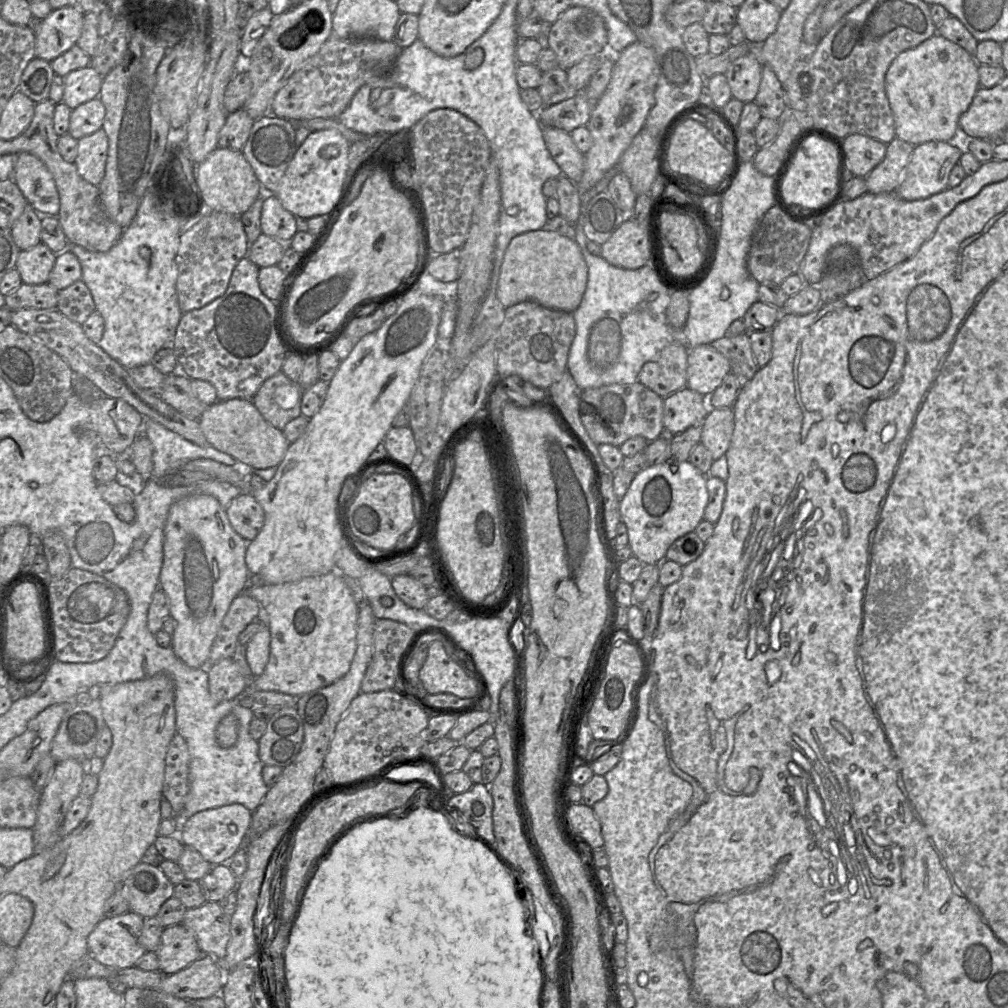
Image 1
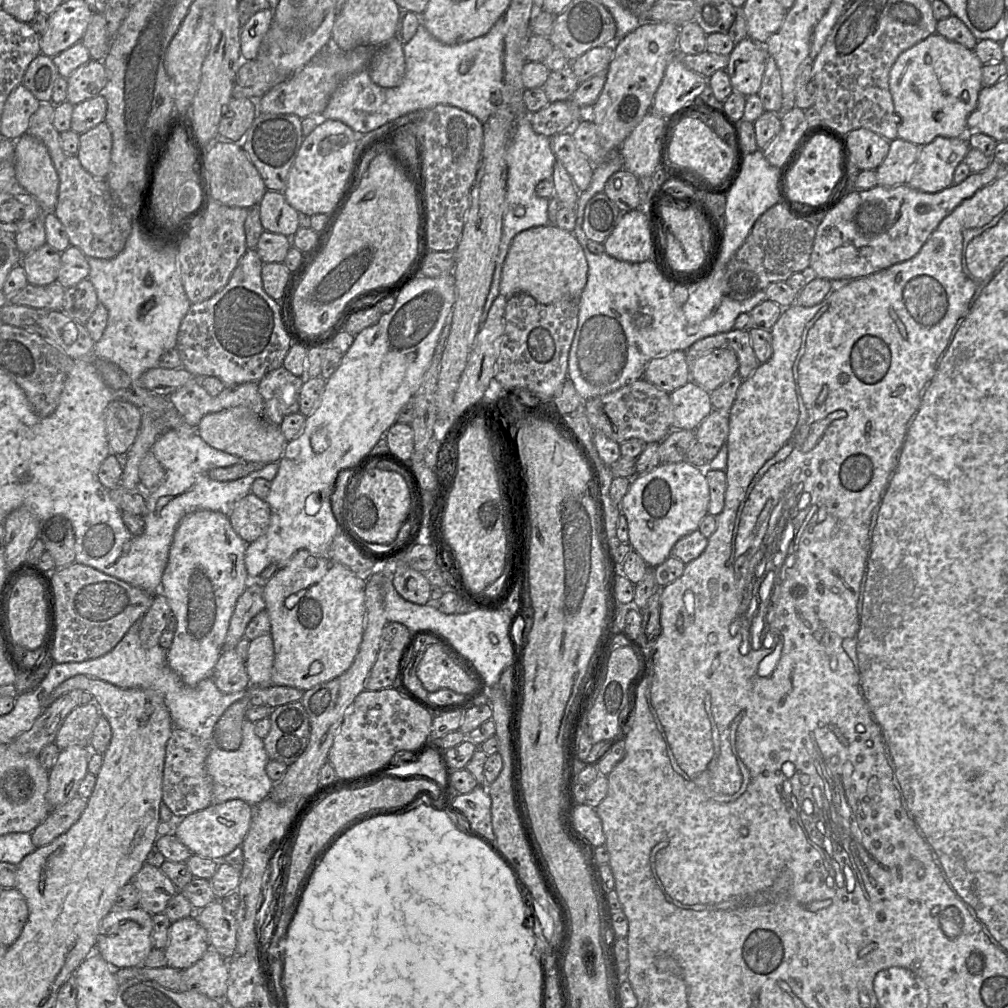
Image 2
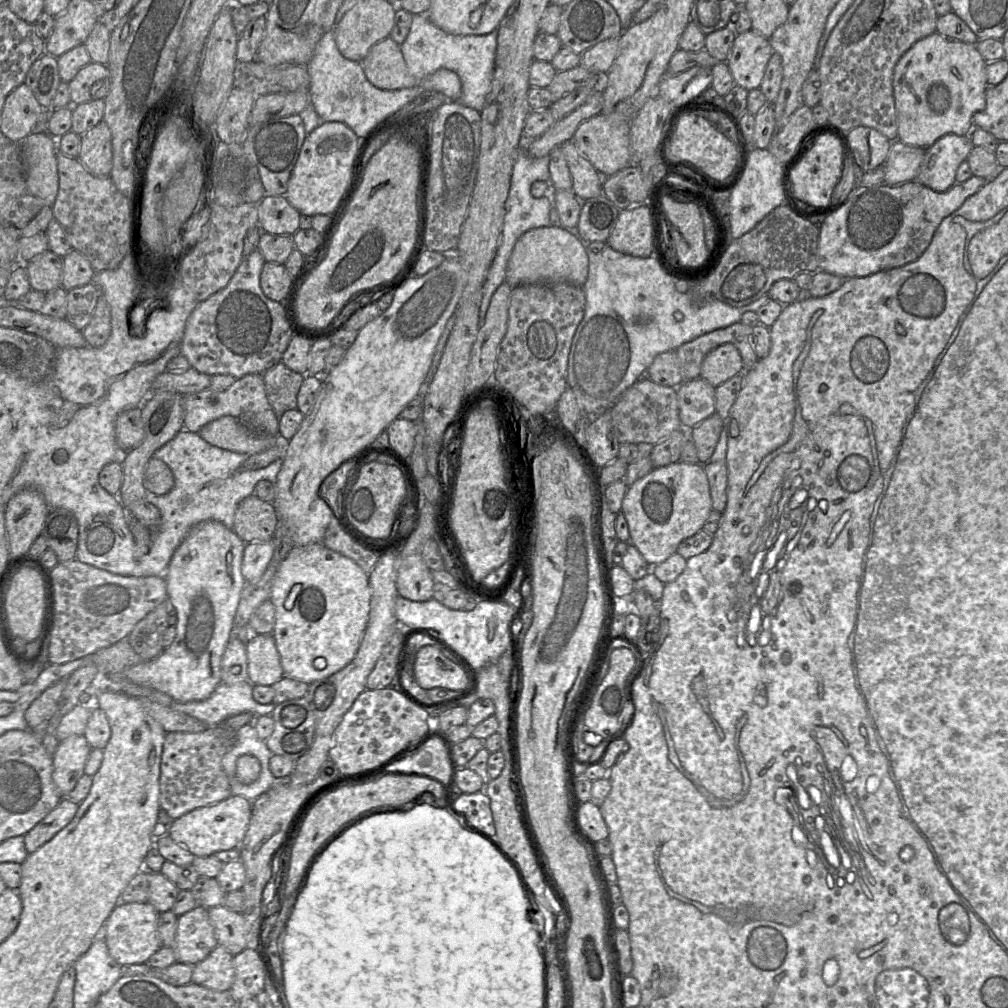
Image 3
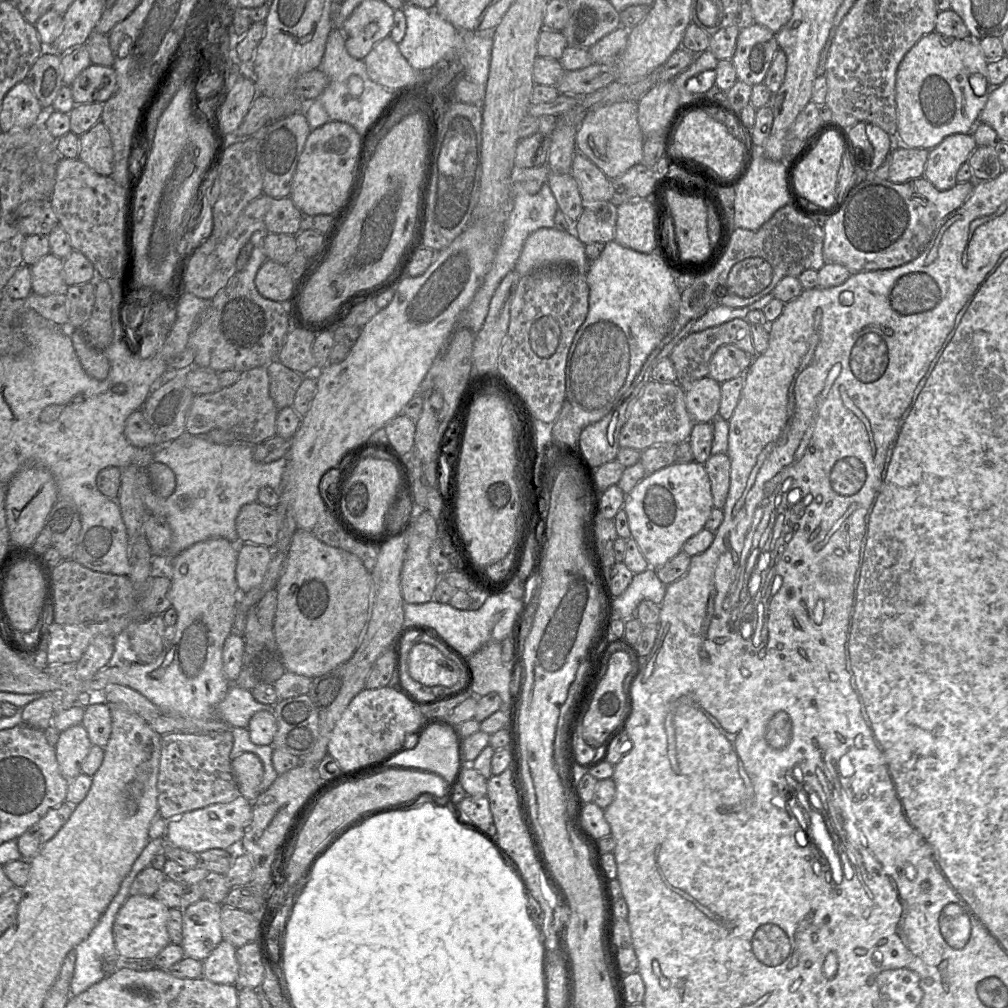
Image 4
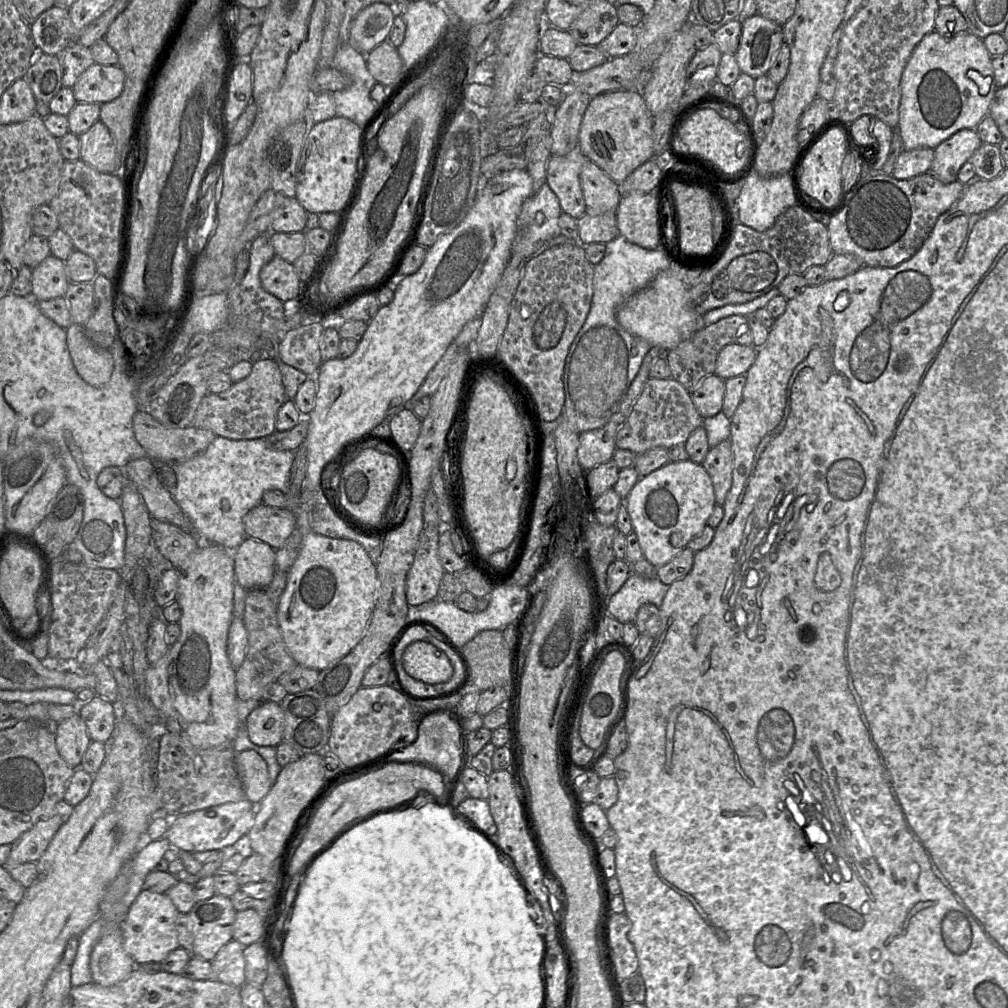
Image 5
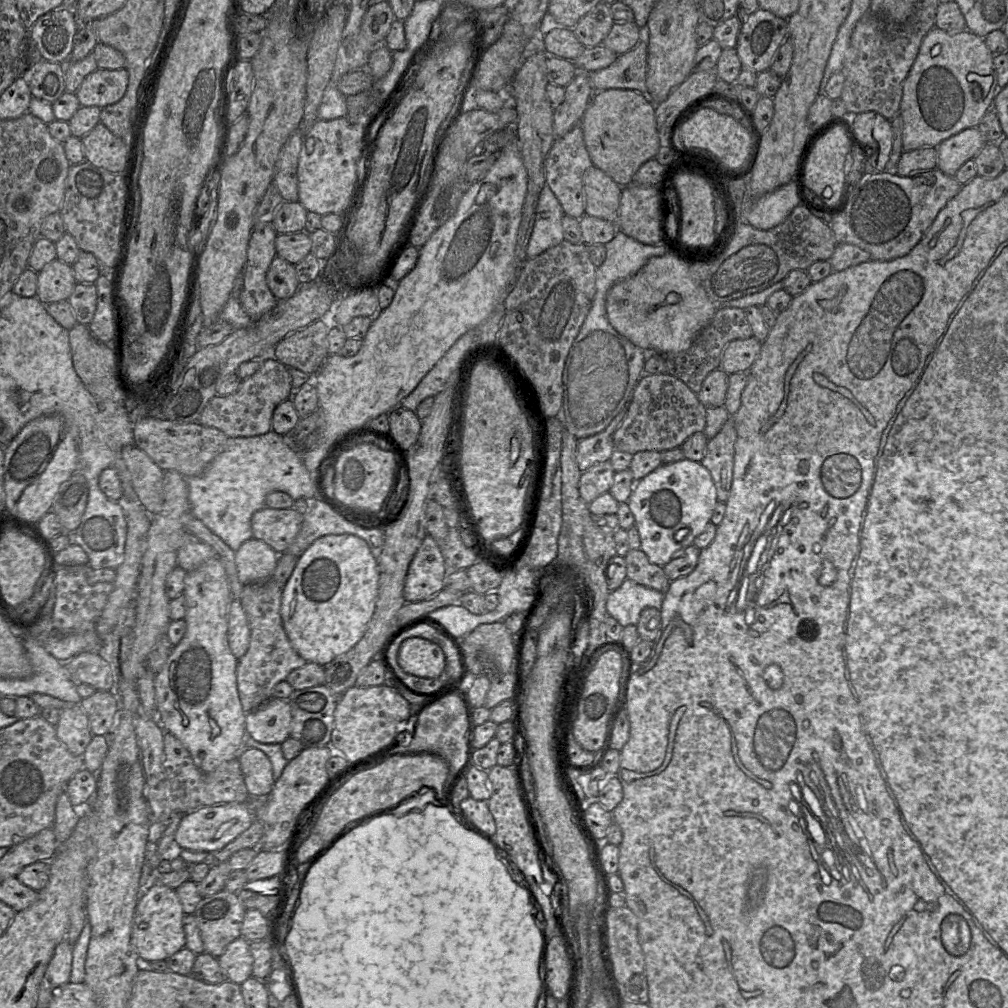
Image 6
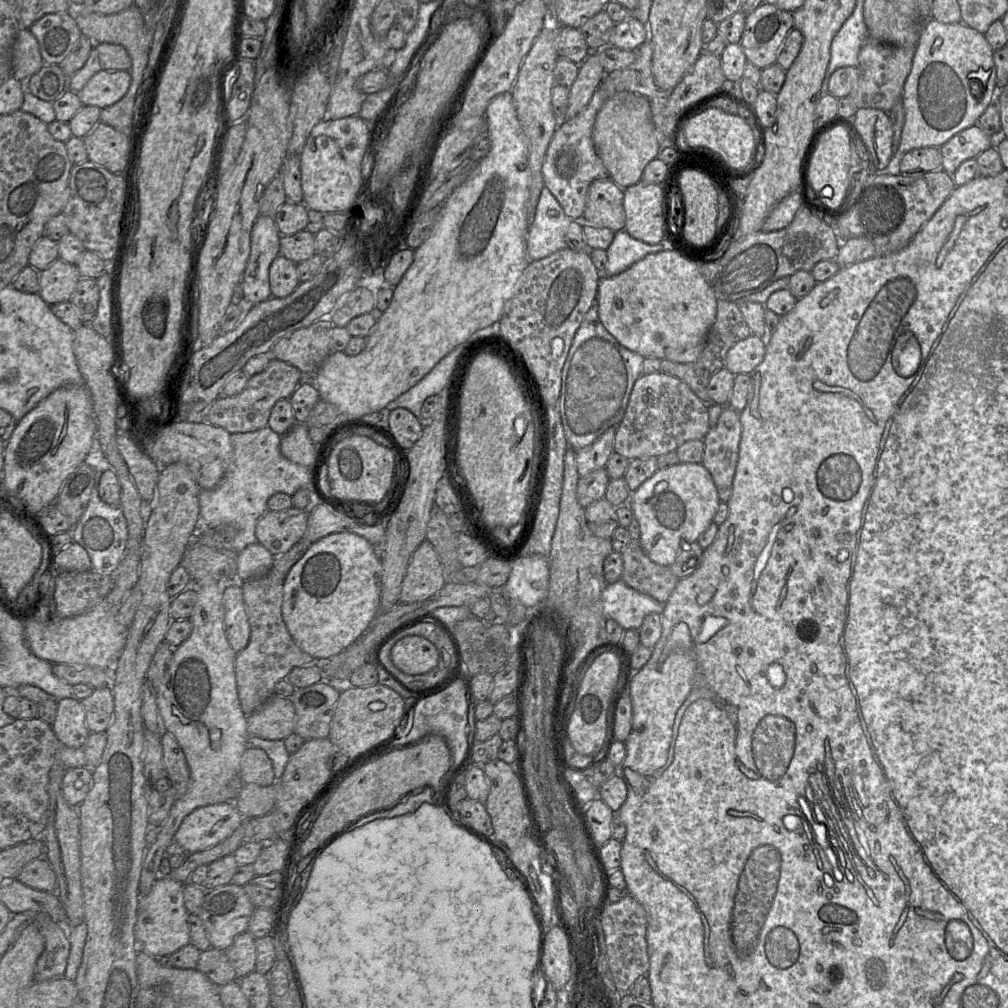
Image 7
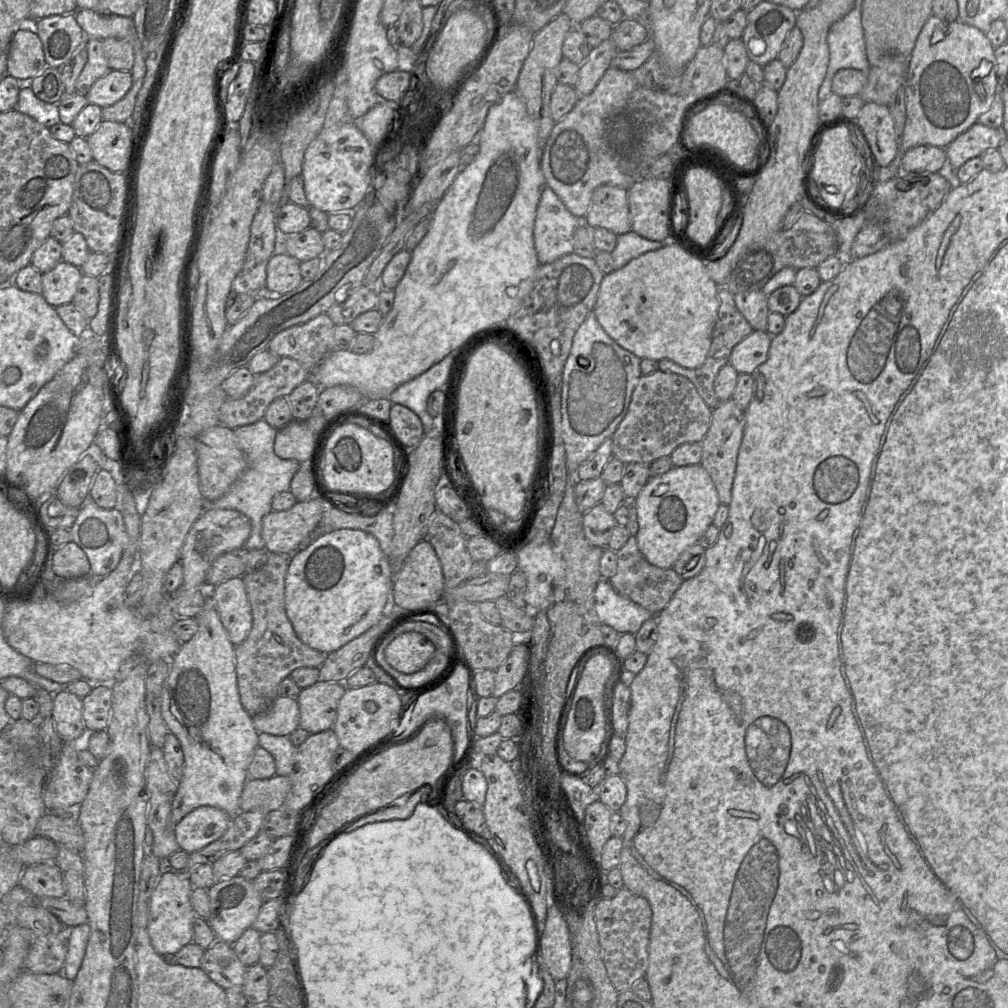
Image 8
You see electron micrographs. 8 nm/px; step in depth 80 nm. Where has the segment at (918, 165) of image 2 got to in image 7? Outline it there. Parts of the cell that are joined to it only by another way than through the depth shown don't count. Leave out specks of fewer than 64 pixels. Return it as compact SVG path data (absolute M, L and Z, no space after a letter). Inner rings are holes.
M979 125L964 129L939 148L942 155L941 169L953 175L964 161L978 157L995 145L996 138L985 132Z

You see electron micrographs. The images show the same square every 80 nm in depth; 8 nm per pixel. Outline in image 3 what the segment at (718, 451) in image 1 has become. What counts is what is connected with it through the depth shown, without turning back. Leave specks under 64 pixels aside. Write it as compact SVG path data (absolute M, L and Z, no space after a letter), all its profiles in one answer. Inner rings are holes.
M714 413L690 429L689 438L696 446L698 464L710 461L724 427L725 421Z

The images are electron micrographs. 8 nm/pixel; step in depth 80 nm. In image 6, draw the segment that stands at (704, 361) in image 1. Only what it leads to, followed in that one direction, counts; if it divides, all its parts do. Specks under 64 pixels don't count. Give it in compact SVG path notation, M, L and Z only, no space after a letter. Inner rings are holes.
M755 336L730 341L724 348L720 368L727 374L747 372L762 347L762 342Z

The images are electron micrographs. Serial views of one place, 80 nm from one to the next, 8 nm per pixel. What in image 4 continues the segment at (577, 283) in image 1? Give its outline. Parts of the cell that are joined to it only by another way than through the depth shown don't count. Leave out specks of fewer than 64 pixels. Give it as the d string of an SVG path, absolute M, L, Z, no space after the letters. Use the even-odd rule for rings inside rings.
M540 228L525 241L515 271L520 276L548 265L568 265L587 273L589 263L583 244L575 234L554 228Z

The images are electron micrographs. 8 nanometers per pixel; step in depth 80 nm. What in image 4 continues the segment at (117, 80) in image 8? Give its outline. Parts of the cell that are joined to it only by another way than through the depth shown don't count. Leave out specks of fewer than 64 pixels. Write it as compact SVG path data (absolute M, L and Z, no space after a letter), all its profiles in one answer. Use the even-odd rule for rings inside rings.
M91 63L73 81L71 90L75 104L104 103L118 90L115 70Z

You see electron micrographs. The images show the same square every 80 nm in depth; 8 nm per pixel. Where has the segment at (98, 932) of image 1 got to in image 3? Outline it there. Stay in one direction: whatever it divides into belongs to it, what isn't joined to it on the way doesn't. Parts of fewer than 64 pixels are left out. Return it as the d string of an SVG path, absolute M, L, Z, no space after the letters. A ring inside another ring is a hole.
M149 902L122 903L111 912L103 925L100 936L104 938L110 956L120 965L146 963L162 946L158 933L158 912Z

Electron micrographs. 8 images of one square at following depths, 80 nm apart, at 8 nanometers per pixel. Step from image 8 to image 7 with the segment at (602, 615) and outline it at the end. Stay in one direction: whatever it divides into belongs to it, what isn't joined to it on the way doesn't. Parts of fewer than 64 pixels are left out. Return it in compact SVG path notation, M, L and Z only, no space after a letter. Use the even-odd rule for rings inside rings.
M621 579L614 583L607 584L602 592L602 605L606 620L607 618L615 620L624 630L638 630L646 615L650 613L661 614L664 609L664 604L646 594L632 589Z

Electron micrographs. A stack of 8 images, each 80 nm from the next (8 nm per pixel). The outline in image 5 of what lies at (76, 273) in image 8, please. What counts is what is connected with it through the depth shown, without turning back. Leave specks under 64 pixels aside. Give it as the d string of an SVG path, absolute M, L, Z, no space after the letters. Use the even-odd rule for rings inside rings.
M50 254L32 268L32 293L36 301L64 297L70 281L65 262Z

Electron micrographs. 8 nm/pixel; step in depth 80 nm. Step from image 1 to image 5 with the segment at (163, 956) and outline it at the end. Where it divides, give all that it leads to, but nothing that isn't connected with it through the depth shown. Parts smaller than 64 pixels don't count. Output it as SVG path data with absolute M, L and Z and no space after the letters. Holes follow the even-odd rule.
M214 895L198 901L188 913L193 933L192 955L211 961L233 939L237 911L231 897Z

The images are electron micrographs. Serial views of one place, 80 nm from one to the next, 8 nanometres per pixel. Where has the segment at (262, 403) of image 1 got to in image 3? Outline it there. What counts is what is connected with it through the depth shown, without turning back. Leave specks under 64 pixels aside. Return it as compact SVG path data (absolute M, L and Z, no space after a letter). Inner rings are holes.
M281 361L265 371L263 373L263 379L267 399L278 419L280 419L286 411L297 408L297 396L305 379L305 375L291 370Z

